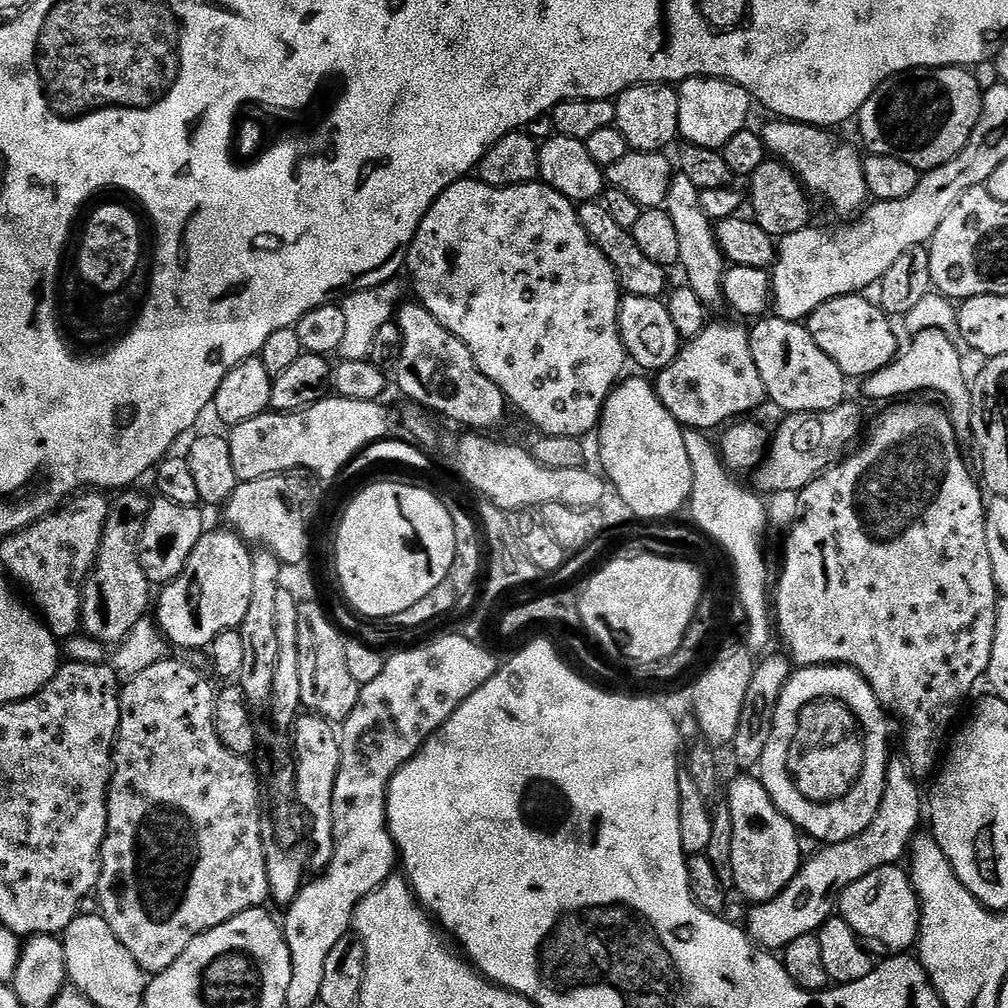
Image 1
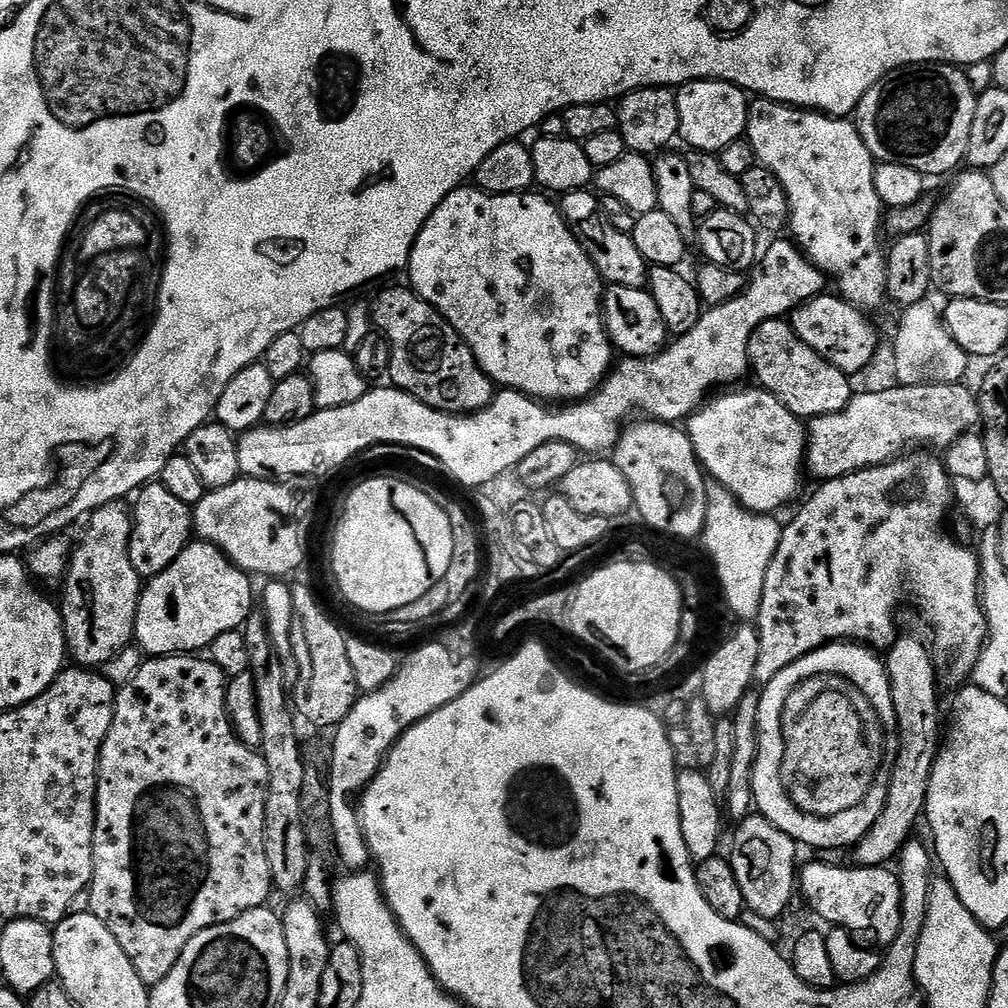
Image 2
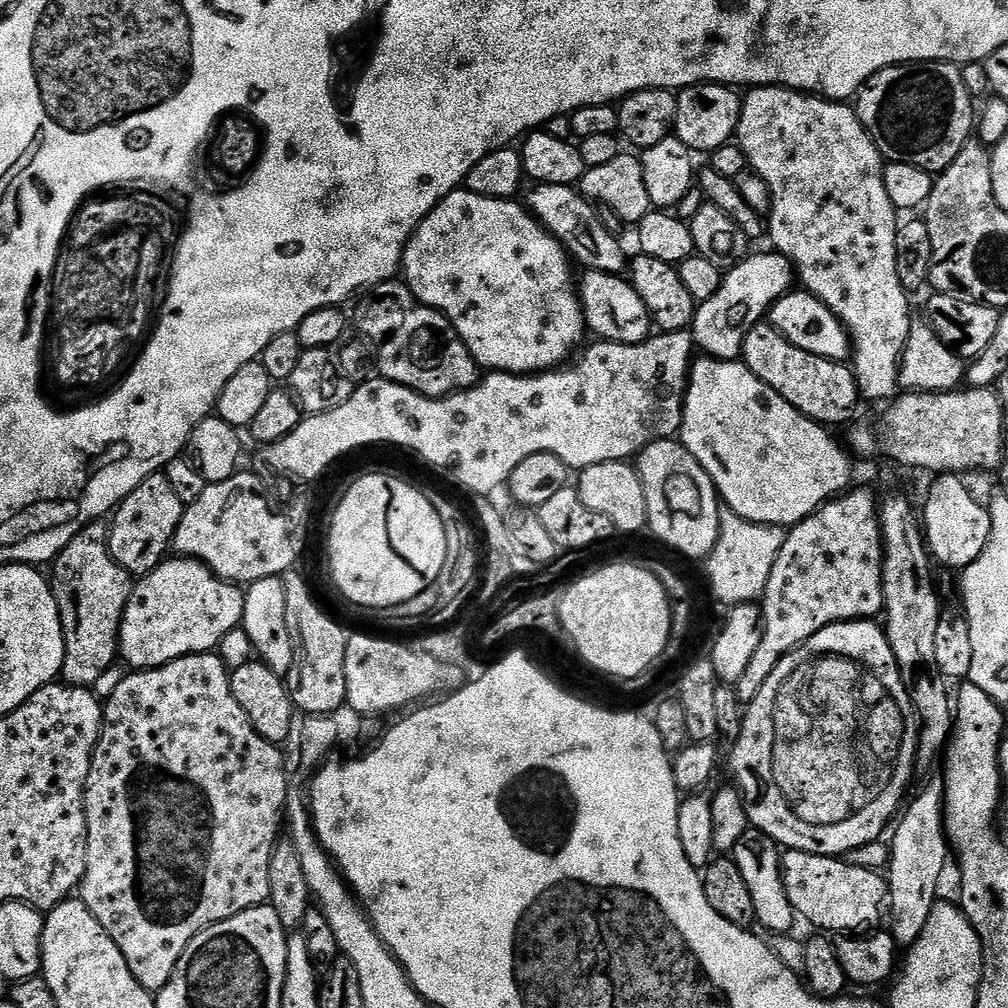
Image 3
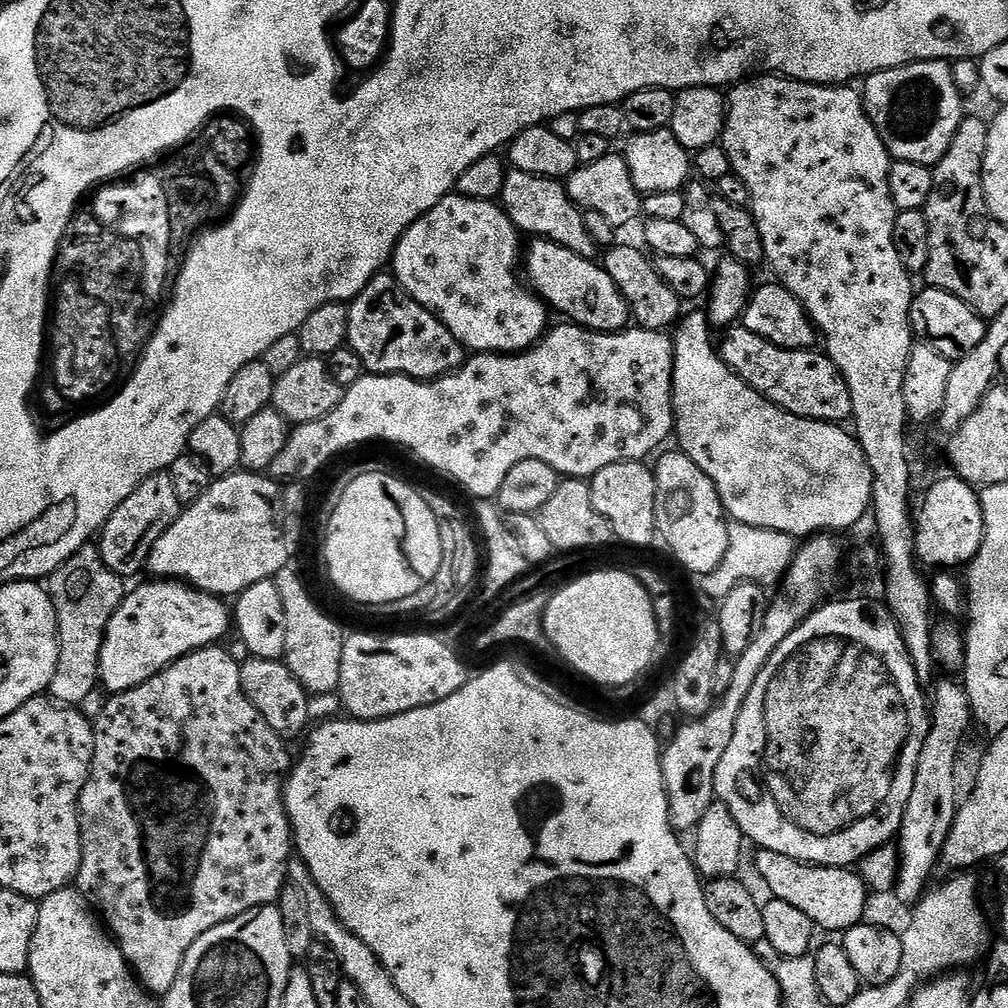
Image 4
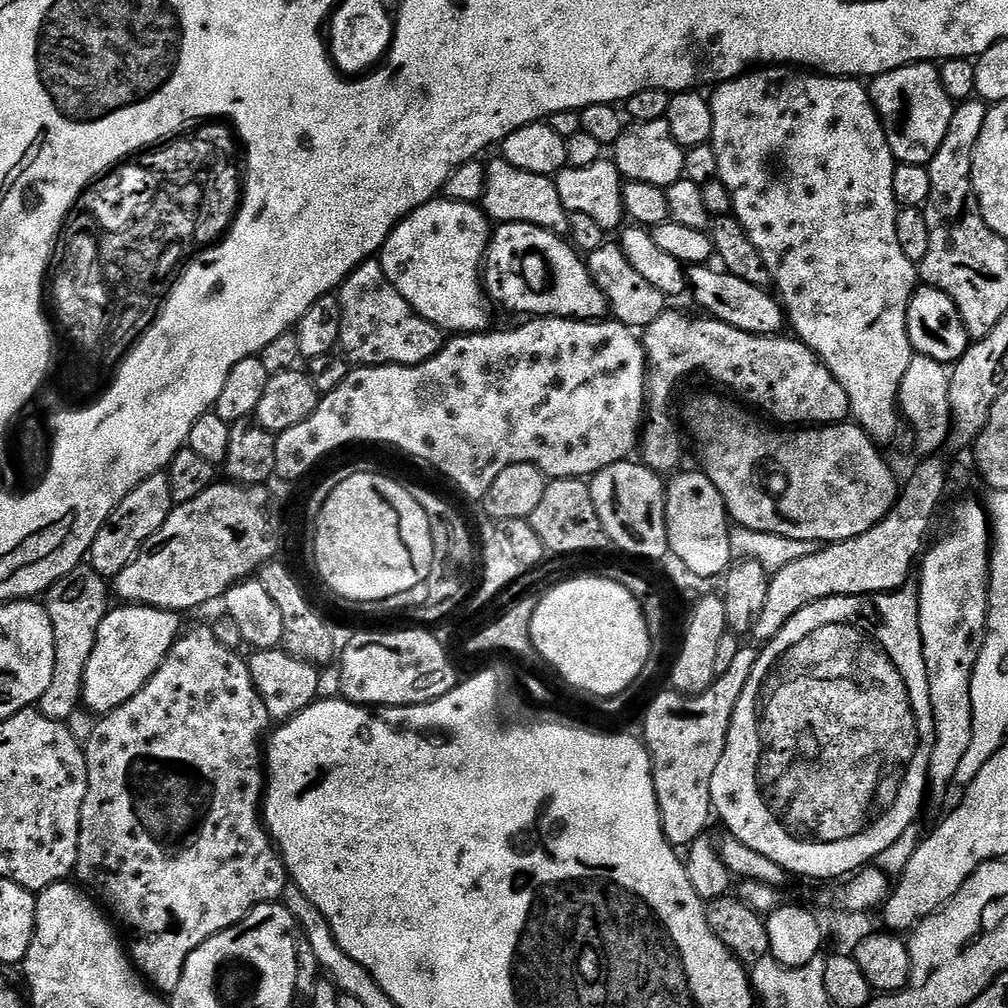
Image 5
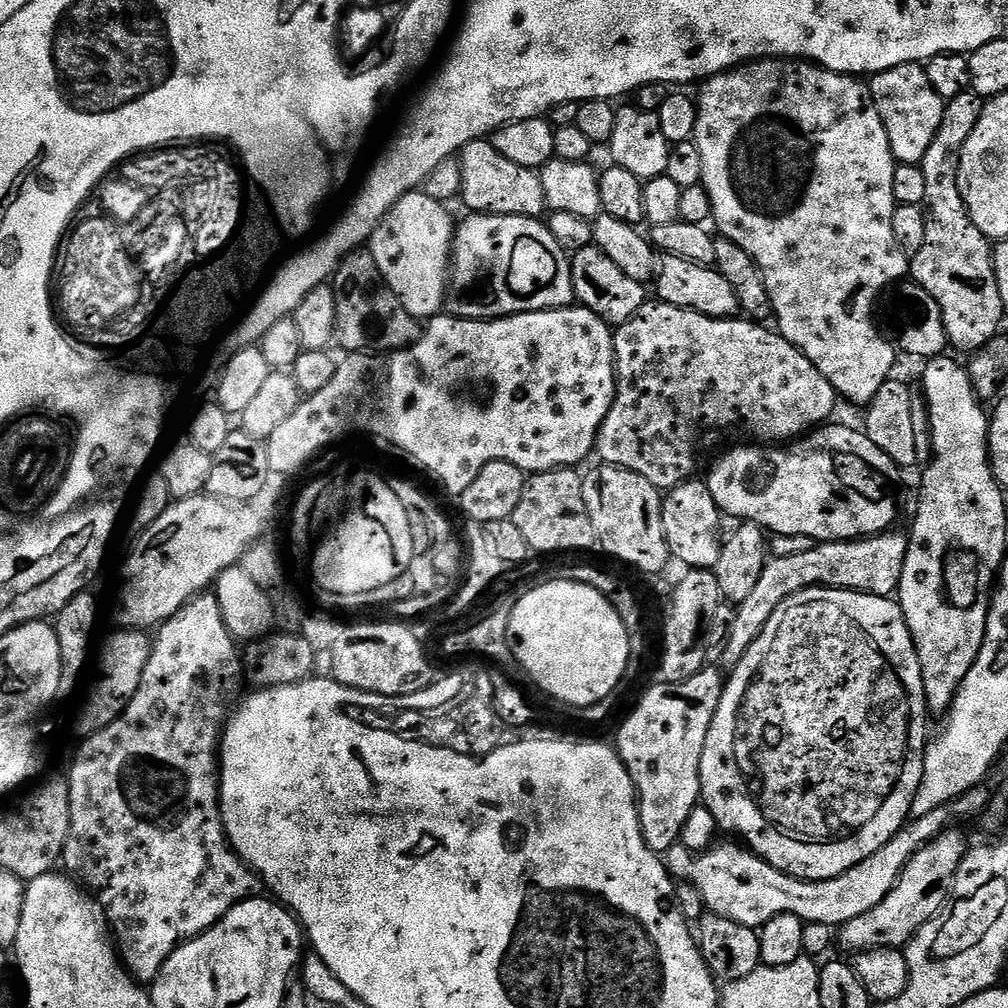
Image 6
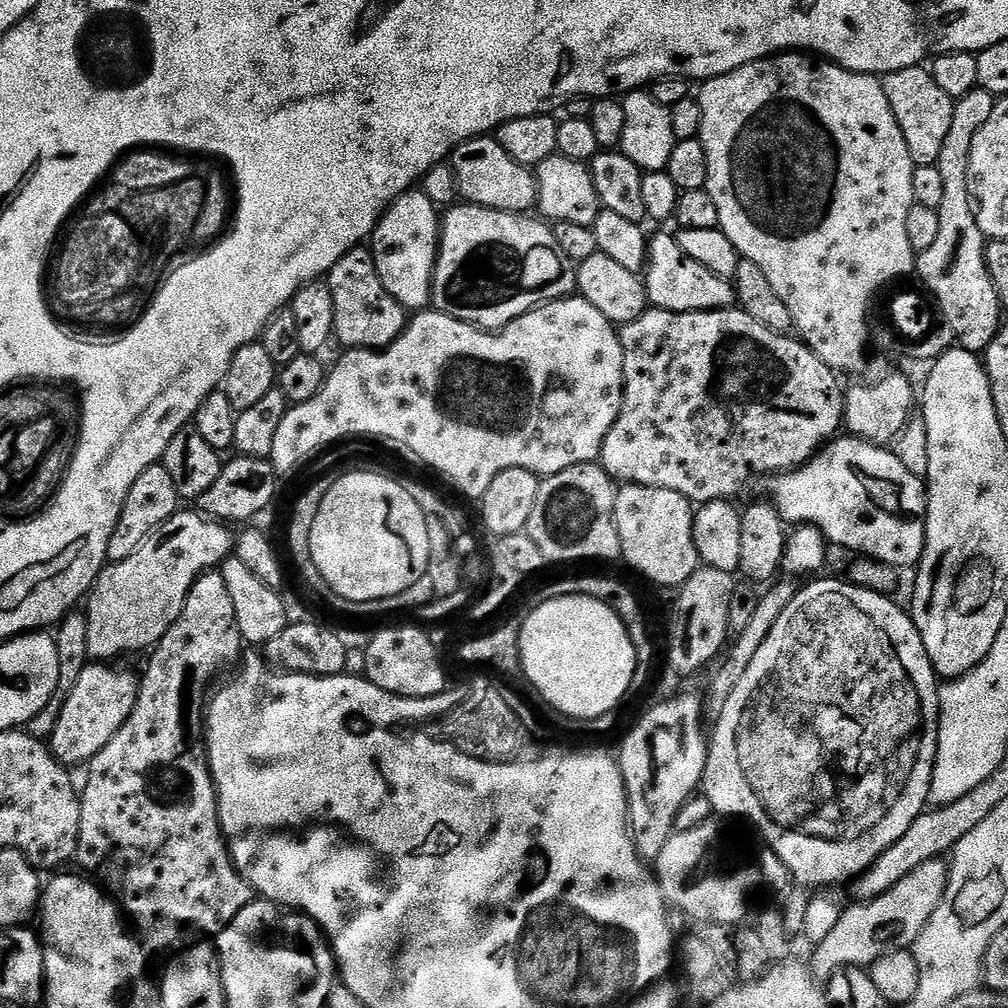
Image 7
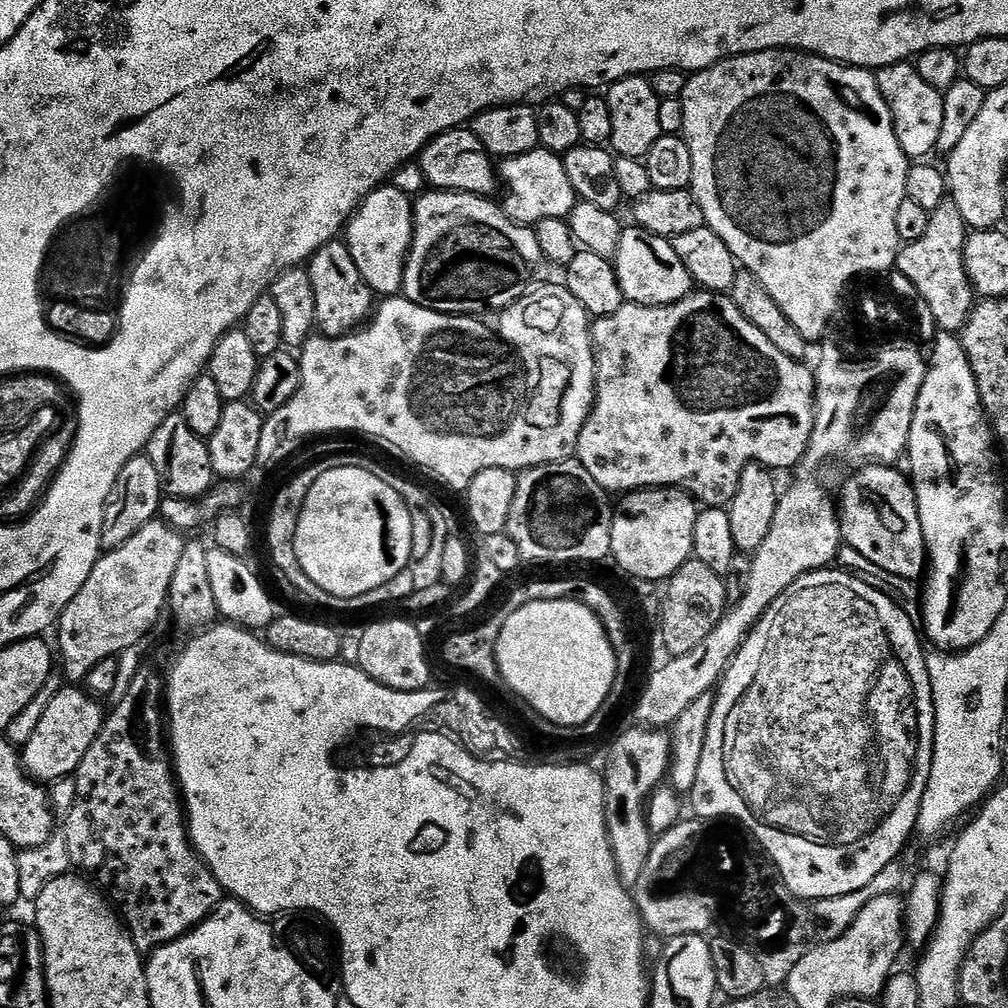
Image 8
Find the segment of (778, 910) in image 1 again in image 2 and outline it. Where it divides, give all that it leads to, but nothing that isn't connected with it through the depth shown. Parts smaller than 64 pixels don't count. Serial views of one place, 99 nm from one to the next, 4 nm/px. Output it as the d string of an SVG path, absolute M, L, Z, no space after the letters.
M897 635L887 649L886 667L898 729L896 761L892 767L886 806L878 822L874 822L874 826L870 826L870 830L854 846L855 863L861 868L883 868L891 865L913 837L915 832L912 831L915 830L916 823L921 823L924 815L926 790L930 786L930 774L942 743L940 692L936 689L938 665L933 649L929 645L927 648L916 636Z

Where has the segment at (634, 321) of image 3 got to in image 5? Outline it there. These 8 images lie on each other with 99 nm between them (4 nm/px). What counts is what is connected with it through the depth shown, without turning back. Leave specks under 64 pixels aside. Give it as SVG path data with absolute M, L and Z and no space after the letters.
M501 224L493 231L492 238L488 241L488 253L484 256L482 279L484 281L484 290L487 292L488 299L493 305L499 306L501 304L508 312L525 312L523 315L528 318L567 316L570 320L603 320L610 312L607 298L605 298L602 290L594 282L594 278L588 273L585 257L577 252L563 235L551 232L545 228L539 228L533 224Z

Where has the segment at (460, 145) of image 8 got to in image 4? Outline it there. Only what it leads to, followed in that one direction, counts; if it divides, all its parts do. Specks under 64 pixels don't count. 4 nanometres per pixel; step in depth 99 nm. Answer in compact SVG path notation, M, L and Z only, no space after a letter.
M509 170L499 203L521 233L528 235L529 232L529 237L552 240L587 260L597 259L598 245L586 226L584 212L568 197L567 187L561 181Z

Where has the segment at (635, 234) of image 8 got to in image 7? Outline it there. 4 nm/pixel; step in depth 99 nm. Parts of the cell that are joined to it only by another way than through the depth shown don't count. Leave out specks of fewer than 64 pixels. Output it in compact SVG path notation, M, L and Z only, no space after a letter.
M660 232L646 244L646 267L642 272L642 287L653 308L667 312L713 312L730 308L737 303L736 290L731 279L716 276L700 262L686 258L678 250L675 235Z

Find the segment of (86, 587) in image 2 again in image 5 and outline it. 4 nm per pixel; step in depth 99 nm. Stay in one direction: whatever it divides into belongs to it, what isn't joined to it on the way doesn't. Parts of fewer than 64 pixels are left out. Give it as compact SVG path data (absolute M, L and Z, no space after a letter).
M81 566L62 577L46 593L46 607L54 626L54 675L38 705L39 712L46 718L66 722L70 714L81 707L86 662L90 662L90 654L94 654L98 626L102 626L102 618L110 611L108 592L110 596L110 584L105 577L99 576L91 566Z

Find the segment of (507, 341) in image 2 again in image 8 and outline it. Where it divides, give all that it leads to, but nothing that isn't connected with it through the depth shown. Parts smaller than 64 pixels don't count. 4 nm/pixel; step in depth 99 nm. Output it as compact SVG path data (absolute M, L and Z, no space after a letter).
M391 186L375 188L360 202L346 225L346 243L358 274L366 278L377 297L395 296L404 286L404 264L412 249L413 197Z

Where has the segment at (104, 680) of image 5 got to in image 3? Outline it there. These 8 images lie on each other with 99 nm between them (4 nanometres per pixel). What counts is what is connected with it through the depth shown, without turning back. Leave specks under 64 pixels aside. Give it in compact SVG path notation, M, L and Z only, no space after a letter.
M165 559L153 572L135 581L120 627L119 655L129 669L160 668L194 652L211 652L217 647L215 644L223 642L224 636L241 627L244 619L244 592L237 585L221 580L200 560L172 559Z

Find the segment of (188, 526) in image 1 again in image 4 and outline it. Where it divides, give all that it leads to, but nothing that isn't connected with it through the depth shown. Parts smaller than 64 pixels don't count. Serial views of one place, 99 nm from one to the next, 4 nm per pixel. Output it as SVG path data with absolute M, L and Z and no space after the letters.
M168 471L147 476L138 486L138 490L134 490L134 494L130 494L130 498L126 498L122 506L114 510L114 514L110 514L110 518L100 529L98 547L102 562L106 562L106 566L114 570L114 574L125 578L136 576L140 571L143 573L148 566L150 550L154 550L154 542L158 542L158 538L162 538L162 534L170 530L172 523L180 517L181 511L178 493L170 483Z

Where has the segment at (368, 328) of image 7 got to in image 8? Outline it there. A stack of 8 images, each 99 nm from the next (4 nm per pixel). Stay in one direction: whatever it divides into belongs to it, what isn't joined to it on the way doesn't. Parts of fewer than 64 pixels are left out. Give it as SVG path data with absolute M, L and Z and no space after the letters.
M343 239L326 242L307 261L306 267L310 274L310 286L314 286L310 312L316 317L317 329L323 335L345 336L347 332L355 332L371 317L374 311L372 287L362 274L358 274L358 266L354 266L354 258L350 258L350 250Z

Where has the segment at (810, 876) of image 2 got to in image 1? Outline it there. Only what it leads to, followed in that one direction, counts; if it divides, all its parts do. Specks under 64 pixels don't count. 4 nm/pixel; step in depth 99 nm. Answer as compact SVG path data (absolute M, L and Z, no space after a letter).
M900 864L882 866L866 878L858 878L838 897L838 912L861 941L873 940L888 954L904 954L917 943L920 935L920 900L912 889L912 877Z

